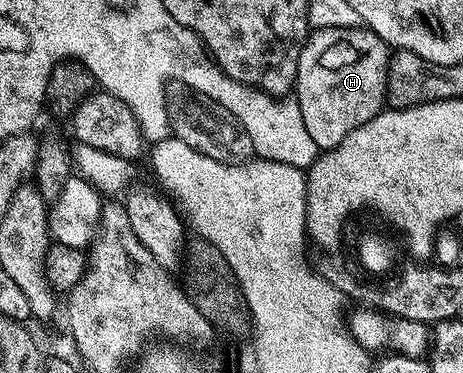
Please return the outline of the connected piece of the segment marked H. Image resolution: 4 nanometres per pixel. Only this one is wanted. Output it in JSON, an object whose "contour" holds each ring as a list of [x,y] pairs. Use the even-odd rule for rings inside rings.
{"contour":[[[367,27],[355,31],[317,29],[309,36],[298,59],[294,99],[302,111],[302,123],[306,123],[306,132],[310,134],[310,139],[314,139],[317,150],[338,147],[338,143],[342,143],[342,139],[346,139],[354,127],[362,127],[362,123],[374,119],[382,112],[386,105],[389,56],[388,44]]]}

